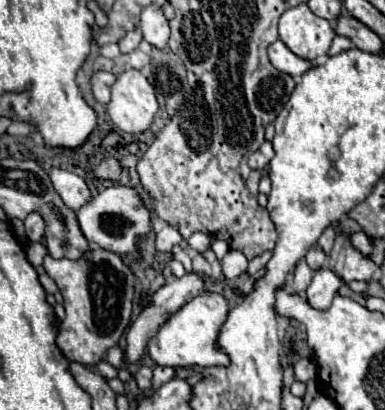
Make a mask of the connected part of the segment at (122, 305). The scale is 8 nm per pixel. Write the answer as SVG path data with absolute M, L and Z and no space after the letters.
M91 244L79 260L55 260L47 254L43 268L55 280L65 306L65 320L59 324L57 346L67 360L95 366L105 358L107 348L117 346L129 326L135 300L135 276L131 268L119 254L95 244Z

